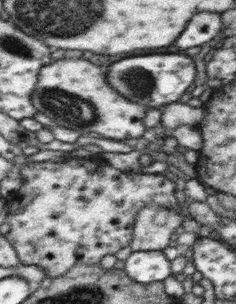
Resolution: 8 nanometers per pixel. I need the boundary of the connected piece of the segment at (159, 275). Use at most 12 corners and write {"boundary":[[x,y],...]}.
{"boundary":[[132,252],[124,272],[140,284],[166,282],[162,252]]}

